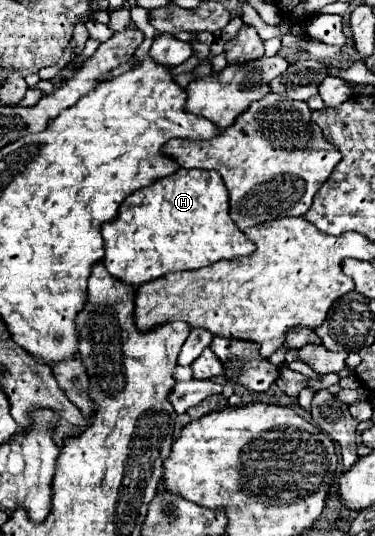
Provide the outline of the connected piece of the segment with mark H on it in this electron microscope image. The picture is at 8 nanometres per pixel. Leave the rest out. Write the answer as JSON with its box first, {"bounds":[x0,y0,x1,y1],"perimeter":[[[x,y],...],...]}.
{"bounds":[102,170,256,286],"perimeter":[[[186,170],[156,180],[154,184],[140,188],[126,196],[118,208],[118,216],[112,222],[102,224],[104,238],[104,264],[112,276],[130,286],[142,286],[162,274],[176,270],[198,270],[212,266],[218,260],[230,260],[234,256],[248,256],[256,250],[256,244],[238,230],[230,218],[228,190],[222,176],[216,170]]]}

